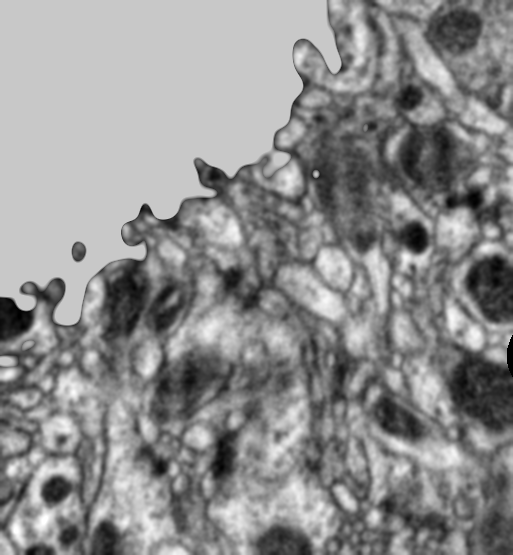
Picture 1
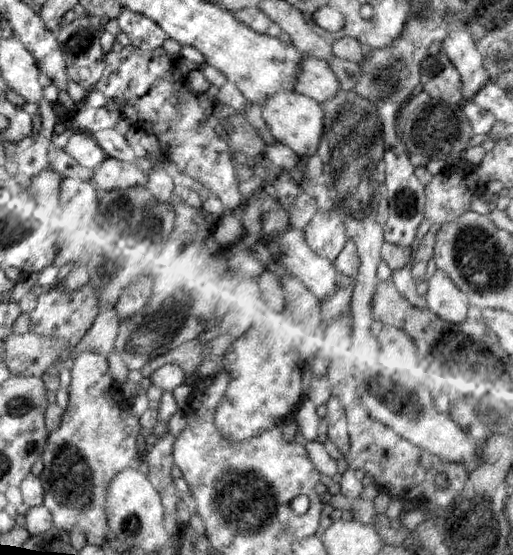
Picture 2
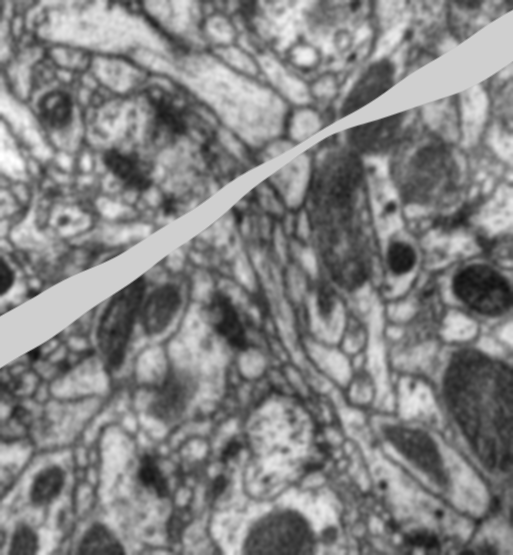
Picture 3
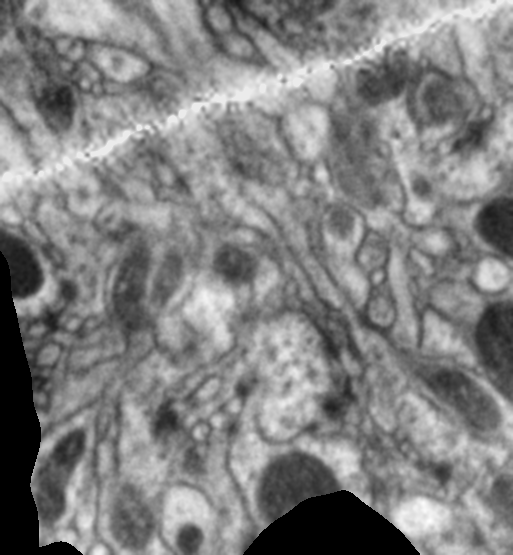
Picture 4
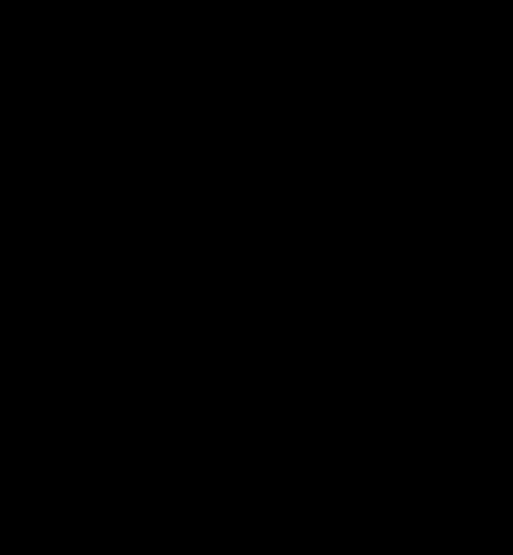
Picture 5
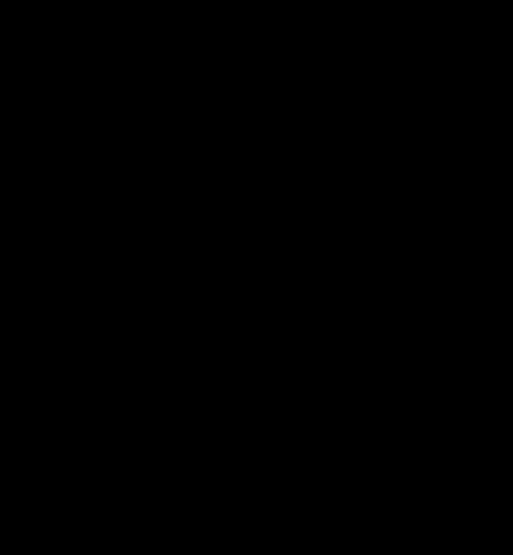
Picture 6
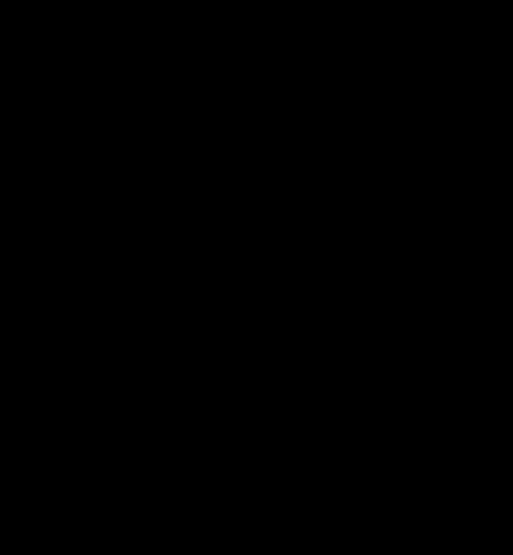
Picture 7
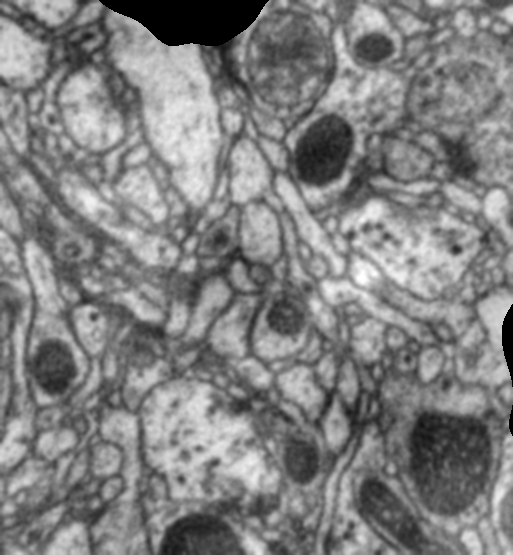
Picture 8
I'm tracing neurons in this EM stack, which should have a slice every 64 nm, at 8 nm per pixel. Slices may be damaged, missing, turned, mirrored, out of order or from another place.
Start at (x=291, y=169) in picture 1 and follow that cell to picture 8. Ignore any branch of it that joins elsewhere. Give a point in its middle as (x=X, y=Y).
(x=260, y=230)

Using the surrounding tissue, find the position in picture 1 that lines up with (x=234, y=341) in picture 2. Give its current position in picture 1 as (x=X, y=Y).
(x=255, y=392)

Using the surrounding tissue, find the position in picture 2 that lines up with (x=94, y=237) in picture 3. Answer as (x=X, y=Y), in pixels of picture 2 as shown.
(x=99, y=176)

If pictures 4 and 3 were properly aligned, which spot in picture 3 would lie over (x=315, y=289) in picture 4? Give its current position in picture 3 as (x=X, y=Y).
(x=302, y=378)

